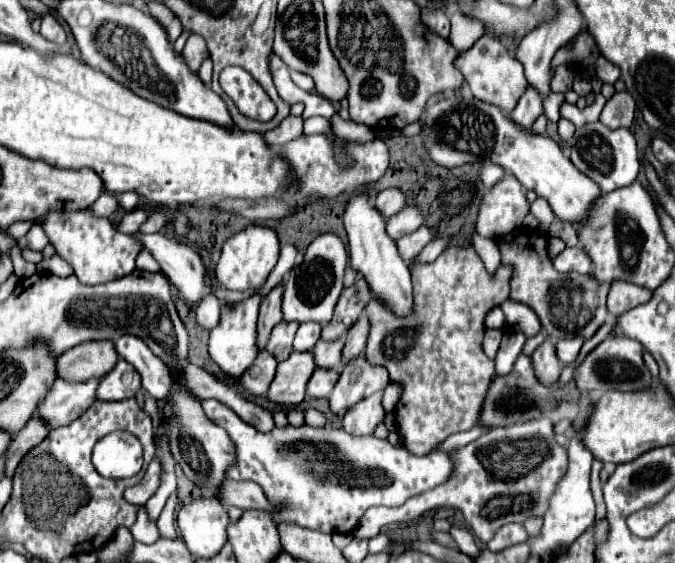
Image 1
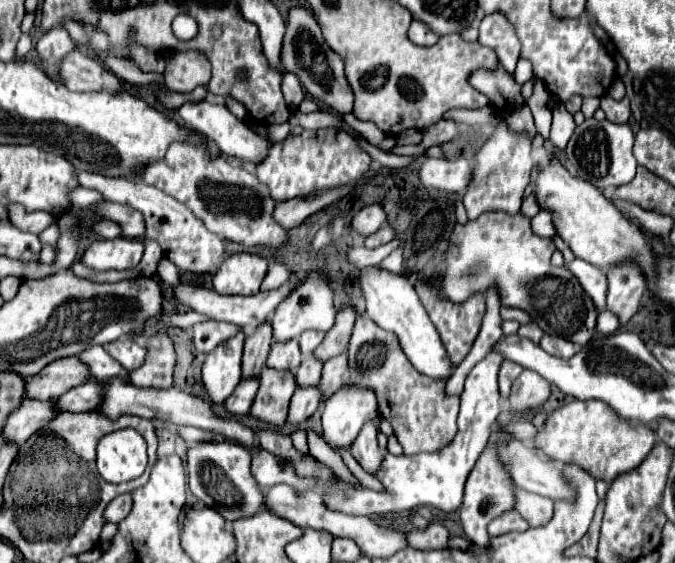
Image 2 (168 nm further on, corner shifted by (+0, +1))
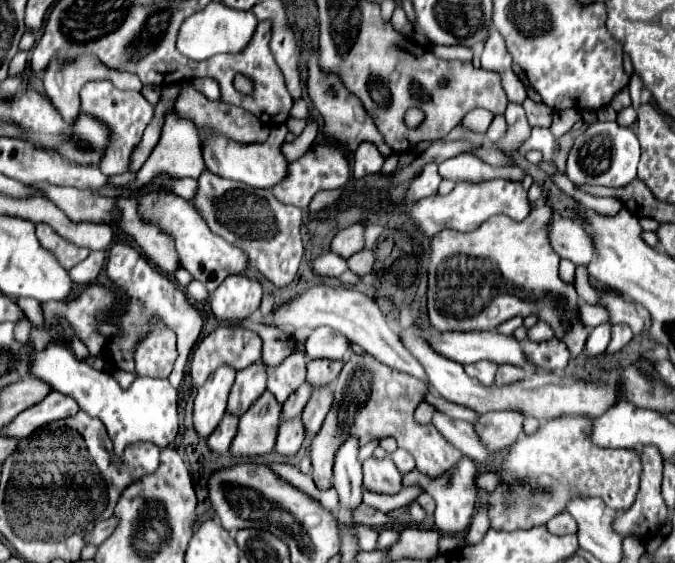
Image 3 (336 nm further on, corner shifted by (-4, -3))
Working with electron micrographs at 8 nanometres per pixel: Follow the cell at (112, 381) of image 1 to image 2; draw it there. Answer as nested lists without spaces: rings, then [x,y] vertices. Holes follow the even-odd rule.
[[[86,381],[68,393],[60,395],[56,399],[58,411],[70,411],[70,413],[82,413],[82,411],[94,411],[100,403],[100,385],[96,381]]]

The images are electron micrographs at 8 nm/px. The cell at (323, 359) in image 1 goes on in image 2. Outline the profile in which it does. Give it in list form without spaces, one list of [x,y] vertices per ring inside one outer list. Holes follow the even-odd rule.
[[[314,355],[304,357],[302,365],[298,367],[298,371],[294,373],[296,377],[296,387],[304,389],[304,387],[314,387],[320,381],[320,373],[322,373],[322,361],[318,361]]]

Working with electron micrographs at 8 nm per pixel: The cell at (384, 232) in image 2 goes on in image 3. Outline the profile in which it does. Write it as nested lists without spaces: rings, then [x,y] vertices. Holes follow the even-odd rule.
[[[362,249],[352,259],[348,259],[348,265],[350,265],[350,271],[354,271],[358,275],[366,275],[366,273],[372,271],[374,261],[376,261],[374,251],[372,249]]]

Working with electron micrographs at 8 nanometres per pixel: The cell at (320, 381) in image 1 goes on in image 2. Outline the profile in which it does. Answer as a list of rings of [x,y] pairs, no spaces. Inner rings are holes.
[[[318,387],[298,389],[290,399],[286,423],[292,425],[294,429],[300,427],[300,423],[304,423],[306,419],[312,417],[312,413],[318,409],[318,405],[320,405],[320,389]]]

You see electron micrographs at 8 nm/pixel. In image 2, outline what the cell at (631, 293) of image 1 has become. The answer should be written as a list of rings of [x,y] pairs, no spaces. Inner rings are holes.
[[[608,309],[602,311],[602,313],[598,315],[598,319],[596,319],[596,331],[598,331],[600,335],[612,335],[616,329],[618,329],[618,321],[616,321],[614,313],[608,311]]]

